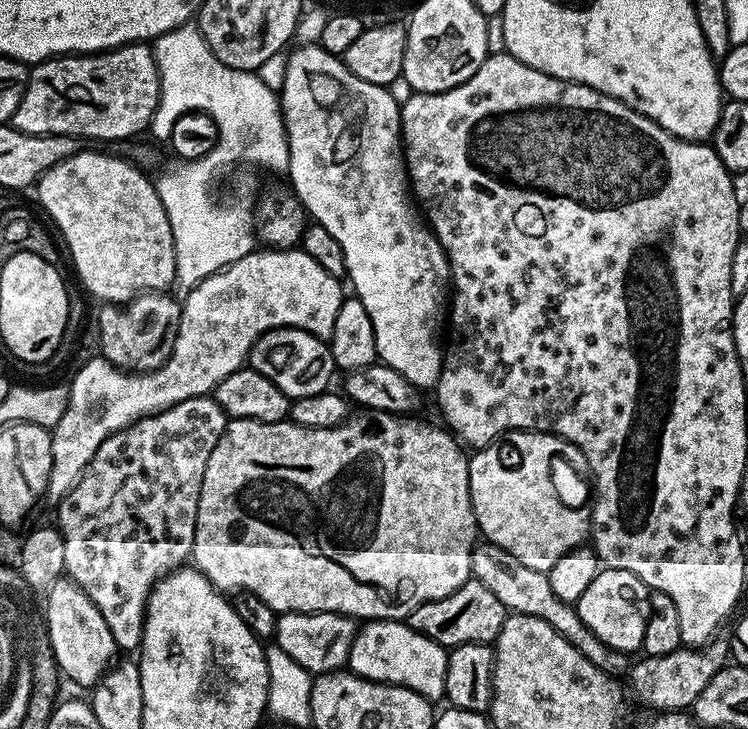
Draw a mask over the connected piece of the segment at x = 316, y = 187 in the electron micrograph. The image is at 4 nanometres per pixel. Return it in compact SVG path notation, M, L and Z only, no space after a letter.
M312 42L305 48L300 48L288 60L284 68L284 81L278 84L278 95L280 97L280 111L284 113L284 129L288 135L288 167L286 176L289 176L290 187L302 202L305 213L315 223L326 226L330 234L342 246L342 254L346 262L347 279L352 279L352 288L355 295L366 306L366 314L370 314L370 322L374 322L374 334L376 335L376 354L379 363L390 366L402 374L416 388L421 390L432 390L436 387L436 380L440 376L440 365L442 363L442 340L436 337L436 331L441 331L440 315L445 315L446 301L450 296L450 273L448 271L448 259L434 235L431 228L422 219L413 197L410 195L410 181L408 178L408 166L404 163L404 150L402 137L400 135L400 110L401 105L391 96L389 89L383 84L374 82L362 82L350 69L346 67L343 59L332 56L321 48L319 43Z

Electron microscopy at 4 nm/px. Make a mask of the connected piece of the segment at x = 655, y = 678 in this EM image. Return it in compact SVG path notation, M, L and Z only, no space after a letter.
M709 641L699 648L682 646L674 650L674 654L661 656L644 656L633 663L626 673L626 679L632 683L632 692L644 704L656 708L660 712L675 712L691 709L695 700L706 689L710 678L725 667L730 656L730 646L727 641Z

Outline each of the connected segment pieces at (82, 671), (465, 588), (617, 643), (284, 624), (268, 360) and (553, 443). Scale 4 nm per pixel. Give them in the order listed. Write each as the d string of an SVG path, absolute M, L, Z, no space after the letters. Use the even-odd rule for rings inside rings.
M62 578L46 594L48 600L48 625L46 631L54 658L65 681L73 680L80 688L91 690L113 667L118 656L114 634L106 626L106 618L98 614L98 606L86 598L86 594L70 579ZM117 655L117 656L116 656ZM116 656L116 657L115 657ZM113 659L113 660L112 660Z
M470 578L458 590L454 590L454 594L418 606L406 617L406 623L414 630L426 634L426 638L451 650L460 644L491 645L502 630L505 615L506 609L502 602L498 602L498 598L494 598L494 594L490 594L482 582Z
M607 566L601 567L599 574L586 586L582 598L575 602L578 618L606 646L619 652L639 653L642 649L642 638L646 630L646 601L650 589L630 570L618 570Z
M284 612L277 617L274 642L294 662L317 676L339 671L347 663L357 631L357 623L351 617L337 612Z
M276 328L260 336L252 348L249 363L292 400L325 391L336 372L331 345L301 328Z
M515 431L504 433L495 442L477 447L473 452L476 453L471 453L468 461L470 498L479 535L487 543L514 554L522 566L548 573L562 554L581 547L589 539L590 484L567 464L568 456L581 455L578 446L560 436L549 436L547 432Z

